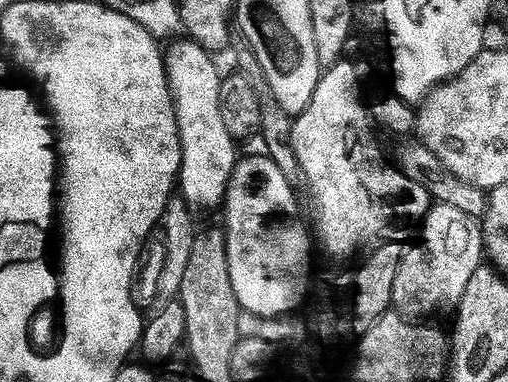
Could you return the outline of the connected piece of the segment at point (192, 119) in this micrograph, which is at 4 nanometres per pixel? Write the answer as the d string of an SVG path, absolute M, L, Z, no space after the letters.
M187 41L187 43L175 43L170 48L167 47L165 51L165 75L168 77L169 91L172 93L173 103L176 105L176 119L177 128L180 133L180 145L181 145L181 163L180 169L178 171L178 182L177 189L181 196L181 199L188 206L190 214L199 215L205 211L211 211L216 206L217 208L224 202L225 190L228 187L230 174L233 172L234 165L239 158L239 151L237 152L235 147L237 147L237 141L233 139L227 130L227 125L224 124L223 111L222 111L222 101L221 101L221 81L222 74L219 73L216 63L213 61L214 56L204 50L200 44L194 41Z

